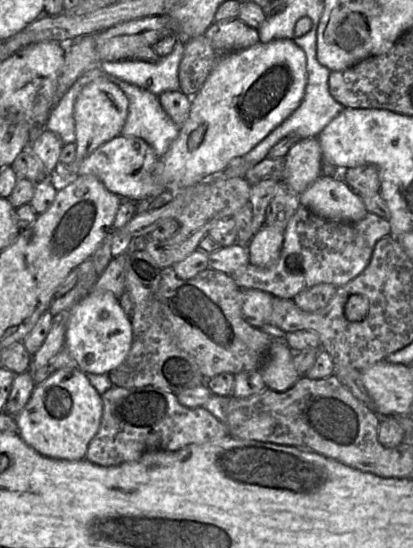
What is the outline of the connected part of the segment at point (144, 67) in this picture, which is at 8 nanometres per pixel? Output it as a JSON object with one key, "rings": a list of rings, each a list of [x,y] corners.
{"rings":[[[178,41],[173,51],[157,62],[138,60],[101,61],[100,68],[109,76],[143,88],[158,96],[166,91],[180,91],[179,64],[184,43]]]}

